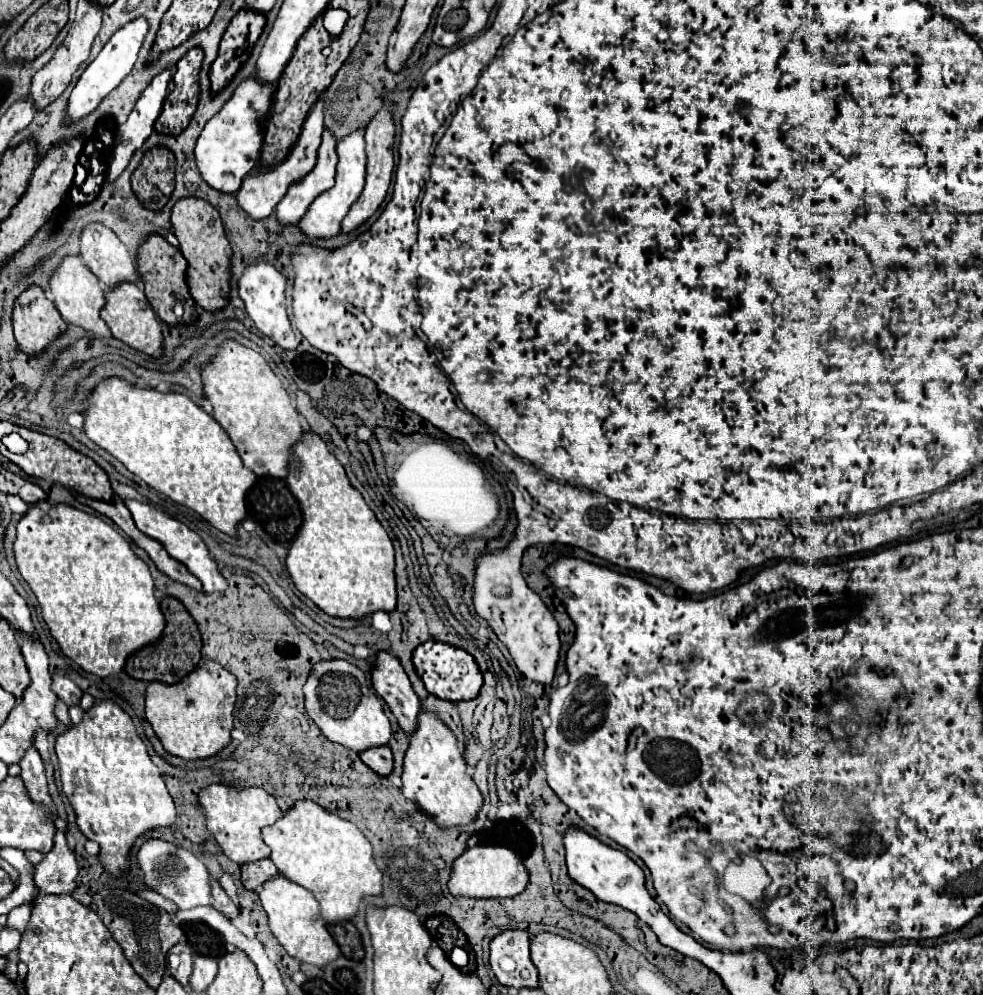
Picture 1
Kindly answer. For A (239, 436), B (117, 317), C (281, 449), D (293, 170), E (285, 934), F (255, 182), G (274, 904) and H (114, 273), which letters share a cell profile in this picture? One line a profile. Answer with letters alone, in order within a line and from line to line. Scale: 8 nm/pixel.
A C
B
D F
E G
H

